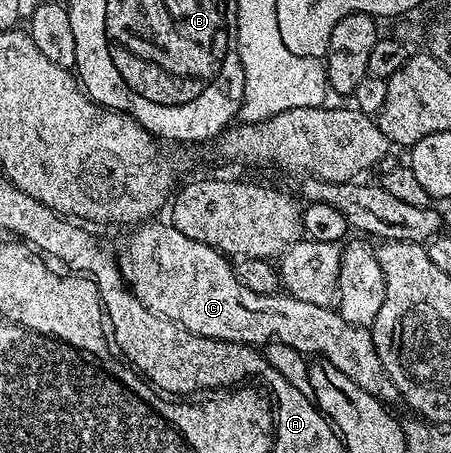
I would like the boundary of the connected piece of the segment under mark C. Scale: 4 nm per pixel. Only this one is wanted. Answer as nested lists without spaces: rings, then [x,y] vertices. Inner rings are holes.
[[[142,222],[136,225],[130,231],[133,233],[130,234],[121,256],[119,252],[121,275],[125,277],[129,291],[135,299],[143,302],[143,306],[147,306],[147,310],[203,338],[222,340],[228,344],[264,346],[275,343],[291,346],[310,357],[331,362],[337,370],[343,370],[343,374],[347,374],[347,378],[351,378],[355,386],[363,386],[367,394],[379,401],[390,402],[389,400],[398,399],[395,382],[391,382],[383,366],[383,358],[379,358],[379,350],[375,350],[373,333],[368,327],[347,322],[340,312],[332,307],[315,306],[288,294],[257,294],[243,286],[236,276],[230,257],[224,252],[217,252],[195,238],[187,238],[187,234],[179,234],[179,230],[175,230],[172,223],[153,223],[157,222]]]

